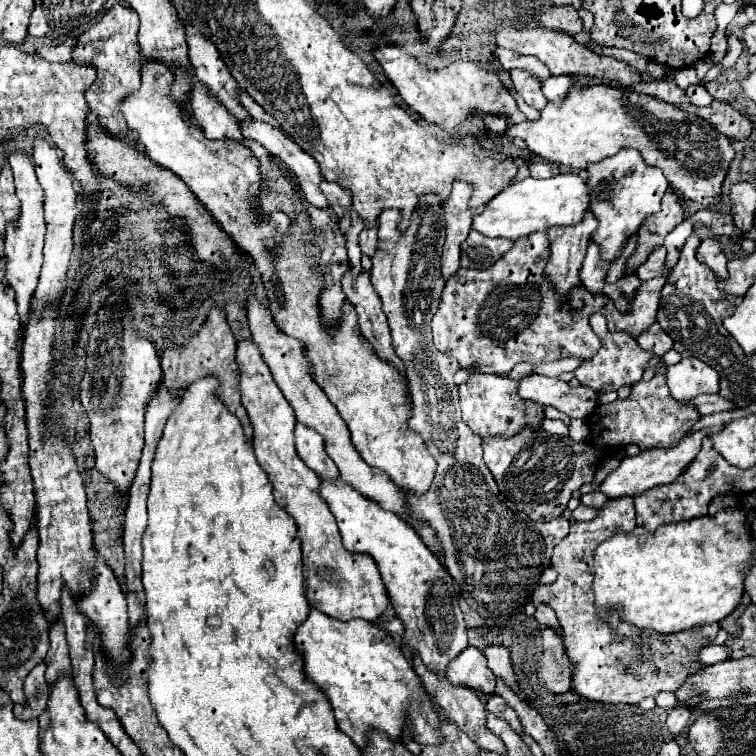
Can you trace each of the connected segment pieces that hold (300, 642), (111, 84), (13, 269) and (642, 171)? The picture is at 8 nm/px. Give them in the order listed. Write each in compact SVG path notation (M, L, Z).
M312 608L296 630L294 646L304 658L306 678L328 696L338 728L348 734L356 746L364 744L368 728L380 728L398 740L406 724L406 712L410 712L416 742L440 744L442 736L438 732L434 704L428 700L420 678L386 630L360 618L340 622Z
M118 2L106 10L96 24L78 36L78 42L72 50L72 58L78 64L90 64L96 68L96 82L86 90L90 112L110 134L120 134L120 138L128 138L130 142L136 142L136 136L124 128L124 118L118 112L118 102L124 98L124 92L132 92L140 86L140 46L136 32L138 14L130 6Z
M14 150L10 152L10 168L14 172L14 182L16 182L16 196L20 198L20 216L12 224L6 226L6 250L4 256L8 258L6 266L6 278L8 284L16 292L16 304L18 304L18 314L22 320L22 326L28 320L28 308L30 308L30 298L32 292L38 284L38 274L42 266L42 248L44 248L44 192L40 190L40 182L34 172L34 164L28 152L24 150Z
M622 148L618 154L604 158L602 162L590 164L586 168L586 184L590 188L590 210L598 218L598 228L592 234L592 242L600 244L604 250L604 260L618 258L628 236L638 232L646 216L660 210L660 200L668 188L668 180L660 172L640 158L634 148Z

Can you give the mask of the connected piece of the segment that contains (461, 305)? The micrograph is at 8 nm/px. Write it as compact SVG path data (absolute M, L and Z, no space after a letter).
M701 209L686 218L680 226L676 226L666 236L664 246L668 250L668 256L666 256L664 270L656 278L642 282L642 286L634 292L634 298L630 302L630 312L626 312L626 314L622 314L608 296L592 294L582 284L578 284L572 290L570 300L564 300L556 292L554 284L548 282L546 276L544 276L544 266L546 266L548 256L550 256L548 234L544 230L528 234L528 236L516 240L514 246L492 268L488 268L488 270L466 270L466 268L460 268L456 274L452 274L448 278L448 282L444 286L444 294L442 294L440 306L438 306L438 310L436 310L434 318L432 318L434 346L440 352L456 358L462 368L470 368L470 364L478 362L480 364L480 372L486 372L486 374L504 374L504 372L512 370L512 366L516 362L540 362L540 360L550 362L550 360L560 360L560 358L568 358L568 356L588 360L600 350L600 338L592 332L592 328L588 324L588 316L594 314L594 312L600 312L602 308L604 308L606 318L610 320L610 326L608 326L610 332L628 332L632 338L638 338L644 330L648 330L656 322L660 290L666 284L668 276L672 274L672 268L676 266L676 262L680 258L680 250L682 250L684 242L686 242L686 238L690 236L690 232L694 230L694 223L699 218L703 218L704 225L710 226L713 217L714 212L709 209Z

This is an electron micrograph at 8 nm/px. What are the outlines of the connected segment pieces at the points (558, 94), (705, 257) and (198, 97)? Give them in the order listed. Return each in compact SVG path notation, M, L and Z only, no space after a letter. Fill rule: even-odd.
M550 76L542 84L542 94L550 102L560 102L560 100L564 100L564 94L568 94L568 90L572 86L574 86L574 82L570 76Z
M704 238L700 248L698 248L698 252L696 252L696 256L698 256L700 262L710 266L710 270L716 276L720 276L720 278L728 276L728 270L726 270L728 258L726 258L726 252L724 252L720 240L716 240L716 238Z
M194 78L190 90L190 106L196 122L202 126L204 134L212 140L234 138L242 140L238 120L224 108L218 96L200 80Z

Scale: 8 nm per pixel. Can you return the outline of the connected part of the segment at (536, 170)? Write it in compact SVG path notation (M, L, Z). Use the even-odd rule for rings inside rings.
M532 162L530 164L532 178L550 178L550 176L556 176L558 172L560 172L558 164L552 164L552 162Z

